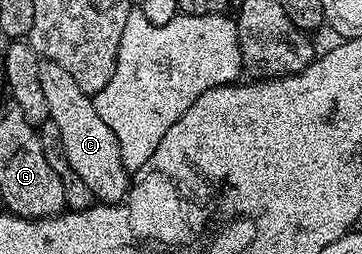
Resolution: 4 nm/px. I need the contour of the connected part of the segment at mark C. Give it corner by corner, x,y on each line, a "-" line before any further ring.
41,59
38,66
38,81
46,100
48,119
53,120
62,134
62,150
82,182
90,186
90,194
101,204
119,204
127,197
130,173
122,162
122,150
114,130
102,122
96,109
96,101
74,82
74,76
62,69
58,63

